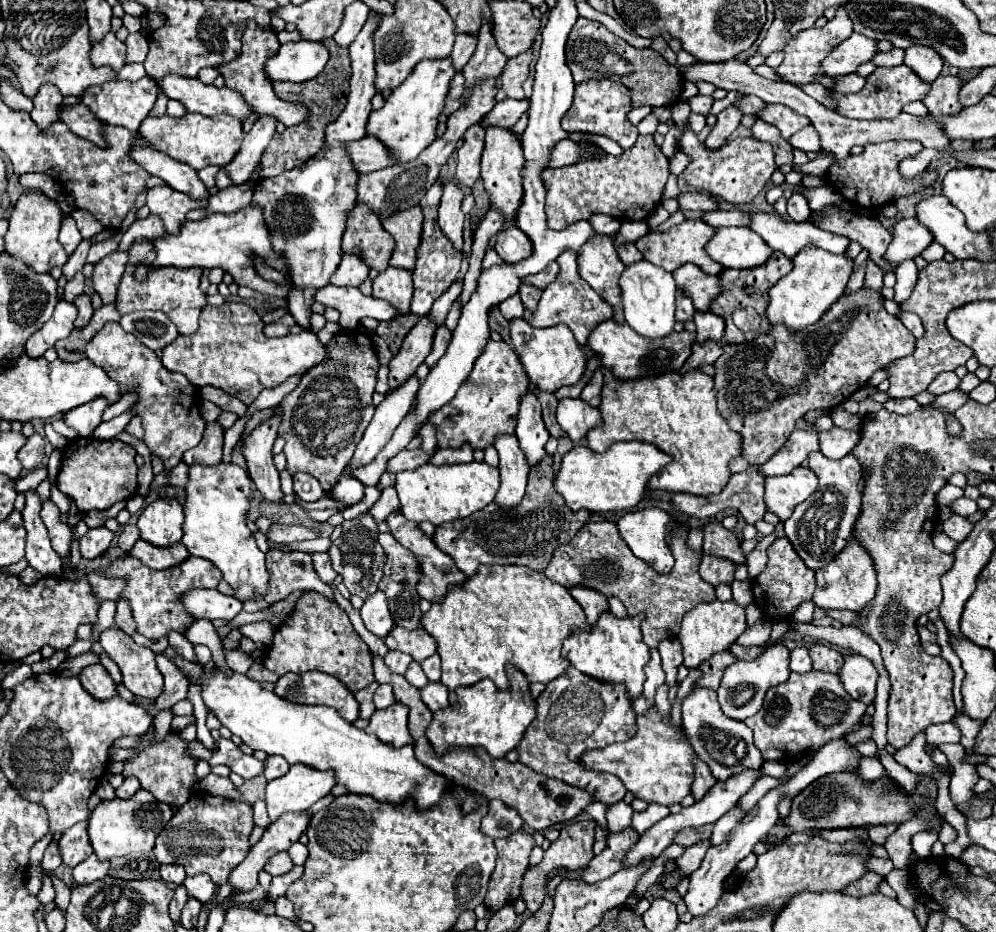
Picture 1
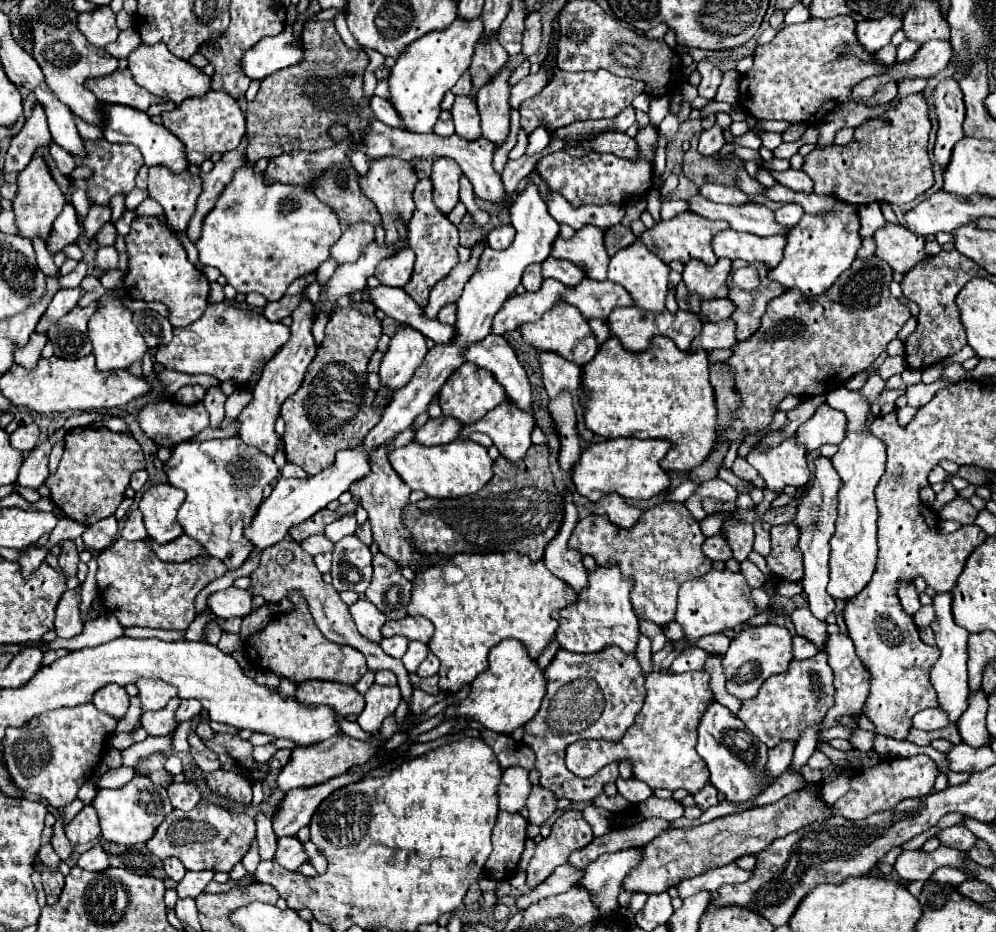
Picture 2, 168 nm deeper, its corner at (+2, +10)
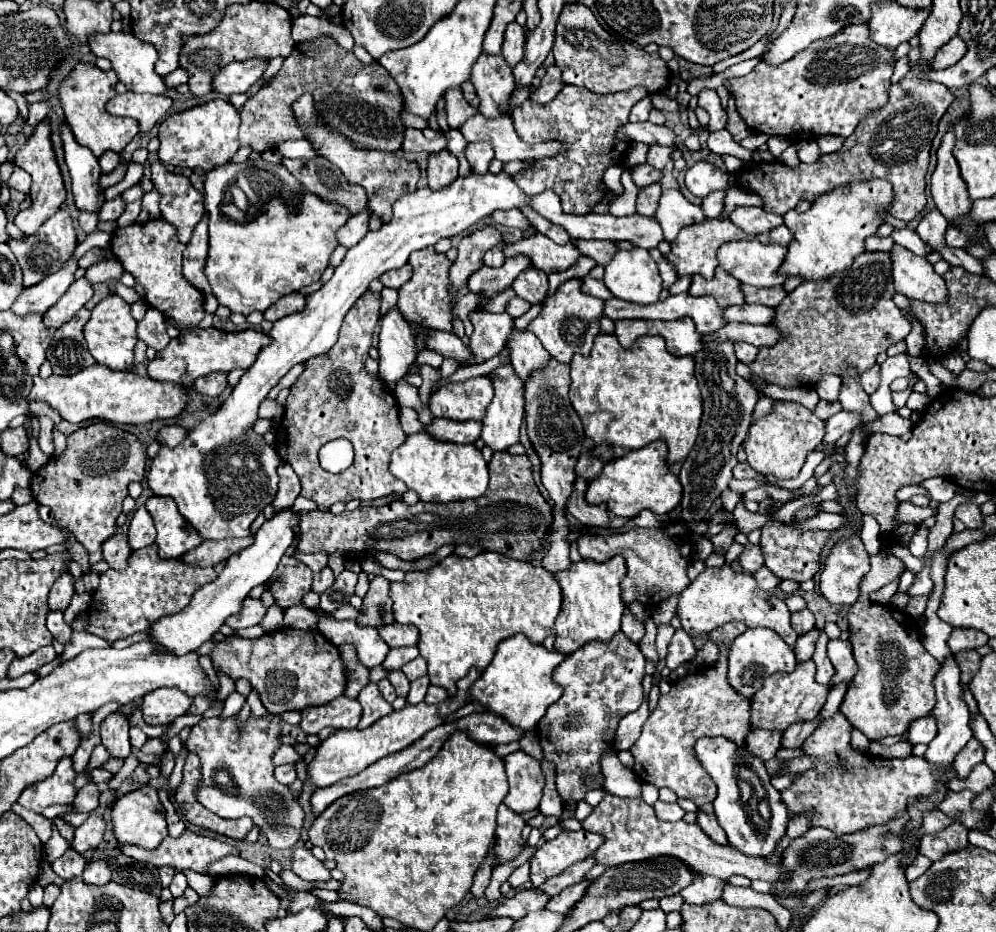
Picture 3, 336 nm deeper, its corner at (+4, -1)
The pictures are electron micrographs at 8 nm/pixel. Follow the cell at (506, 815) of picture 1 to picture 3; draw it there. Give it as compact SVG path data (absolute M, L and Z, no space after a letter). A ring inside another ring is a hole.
M514 751L504 757L504 765L510 783L510 791L504 797L504 805L514 813L526 813L536 809L544 787L540 761L526 755L524 751Z

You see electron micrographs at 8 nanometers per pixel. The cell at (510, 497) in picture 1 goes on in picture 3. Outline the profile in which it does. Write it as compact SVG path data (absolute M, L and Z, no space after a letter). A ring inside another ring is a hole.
M512 365L496 367L492 371L492 379L496 395L486 409L480 439L496 453L496 451L508 451L508 447L520 443L520 427L524 423L524 383L516 377Z

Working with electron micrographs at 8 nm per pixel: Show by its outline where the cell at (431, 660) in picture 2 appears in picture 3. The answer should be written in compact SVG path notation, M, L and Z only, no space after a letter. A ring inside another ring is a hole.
M424 675L424 677L416 679L416 681L412 681L410 693L408 693L408 703L412 703L412 705L420 703L420 701L424 699L424 695L426 695L426 689L428 689L428 685L430 685L430 679L428 679L428 675Z

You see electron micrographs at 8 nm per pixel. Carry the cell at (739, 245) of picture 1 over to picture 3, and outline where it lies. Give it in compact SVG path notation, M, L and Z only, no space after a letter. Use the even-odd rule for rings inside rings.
M730 241L718 249L718 265L736 277L740 283L754 287L782 285L784 277L778 275L778 267L784 261L786 247L776 243Z

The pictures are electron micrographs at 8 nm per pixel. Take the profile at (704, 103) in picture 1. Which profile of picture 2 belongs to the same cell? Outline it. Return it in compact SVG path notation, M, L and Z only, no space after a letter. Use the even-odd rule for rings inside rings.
M702 60L698 62L698 68L696 68L702 76L702 82L698 86L698 94L706 100L712 100L716 96L716 90L720 86L720 80L722 80L722 72L708 60Z

